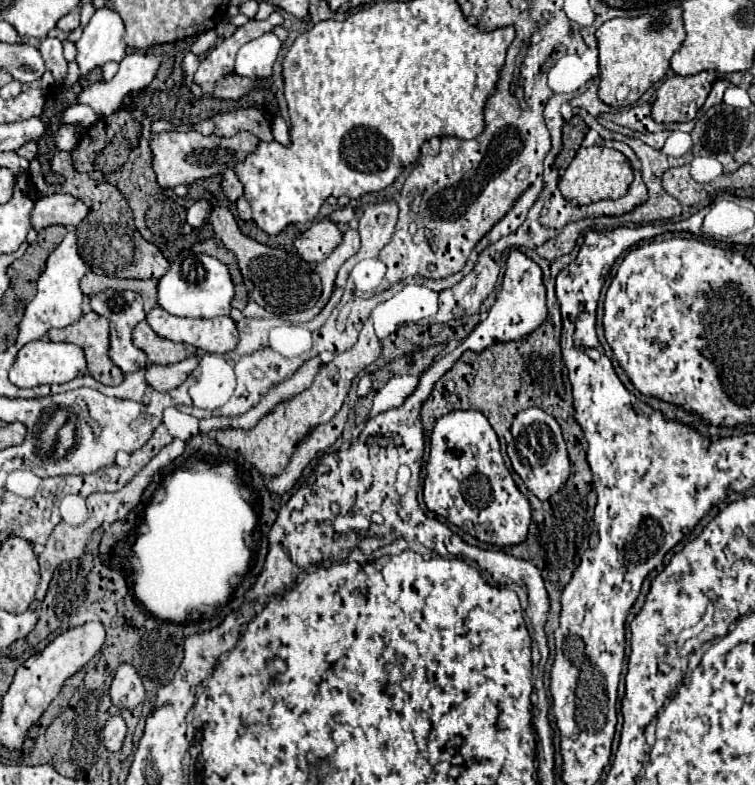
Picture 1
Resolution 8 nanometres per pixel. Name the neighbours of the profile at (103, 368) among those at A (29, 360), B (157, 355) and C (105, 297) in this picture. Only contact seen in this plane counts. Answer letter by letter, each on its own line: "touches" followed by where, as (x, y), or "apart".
A: touches (76, 345)
B: apart
C: touches (109, 341)

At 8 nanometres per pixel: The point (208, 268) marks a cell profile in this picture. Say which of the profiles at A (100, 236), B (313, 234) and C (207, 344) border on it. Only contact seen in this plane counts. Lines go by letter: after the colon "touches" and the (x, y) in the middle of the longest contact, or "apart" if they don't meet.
A: touches (163, 273)
B: apart
C: touches (189, 317)

